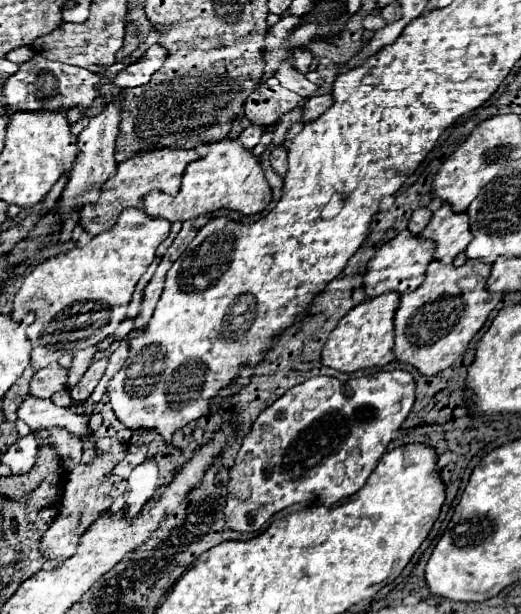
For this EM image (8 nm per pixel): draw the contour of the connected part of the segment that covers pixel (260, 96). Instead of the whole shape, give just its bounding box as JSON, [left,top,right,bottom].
[244,85,302,127]

